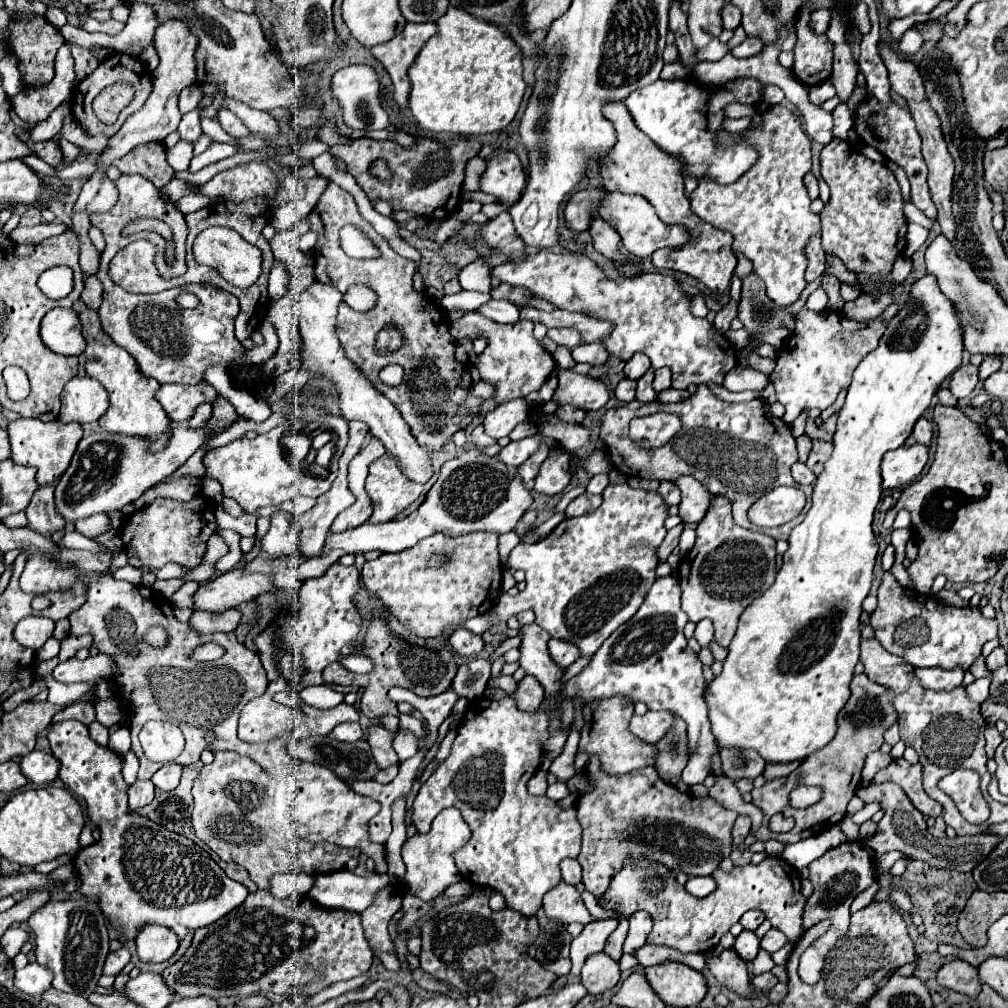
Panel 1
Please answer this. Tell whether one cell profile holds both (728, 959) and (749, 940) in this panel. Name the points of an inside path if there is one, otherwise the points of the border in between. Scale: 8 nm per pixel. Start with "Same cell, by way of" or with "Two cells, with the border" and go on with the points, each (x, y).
Two cells, with the border (733, 947), (733, 950), (736, 950), (737, 954), (739, 954), (739, 956), (741, 956), (741, 958), (743, 958), (743, 960), (745, 961)

